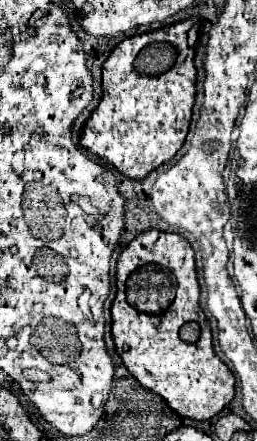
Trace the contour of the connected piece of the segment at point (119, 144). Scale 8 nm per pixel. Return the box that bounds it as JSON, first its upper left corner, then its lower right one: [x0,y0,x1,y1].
[79,20,195,180]

